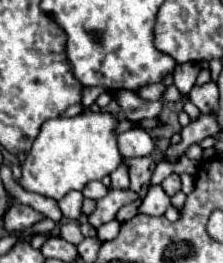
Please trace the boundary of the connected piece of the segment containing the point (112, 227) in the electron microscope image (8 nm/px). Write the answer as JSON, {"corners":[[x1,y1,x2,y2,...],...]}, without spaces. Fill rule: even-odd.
{"corners":[[112,220,103,224,97,229,97,238,103,243,114,239,120,231,121,224,116,220]]}

